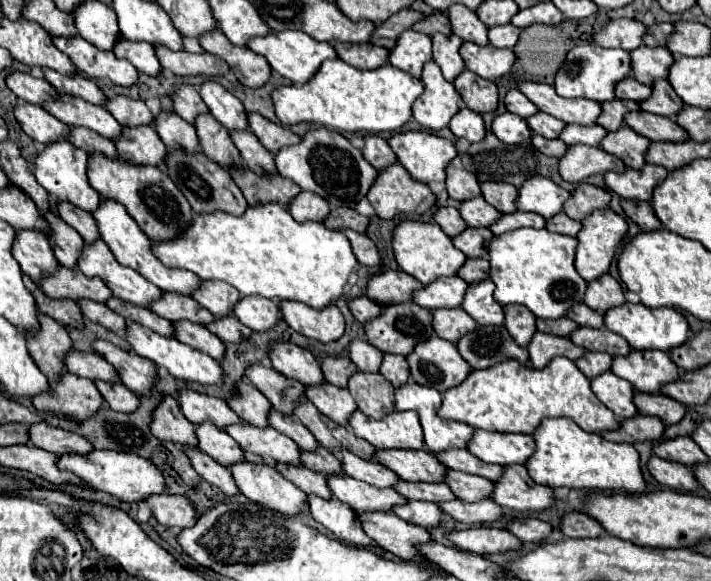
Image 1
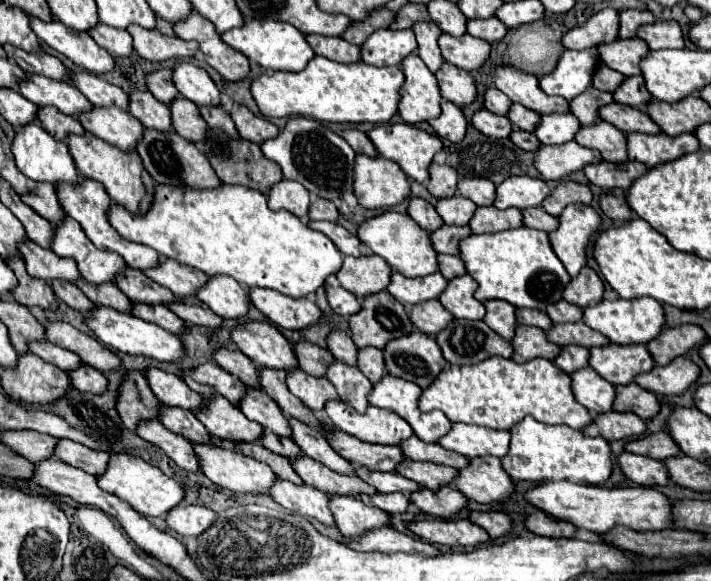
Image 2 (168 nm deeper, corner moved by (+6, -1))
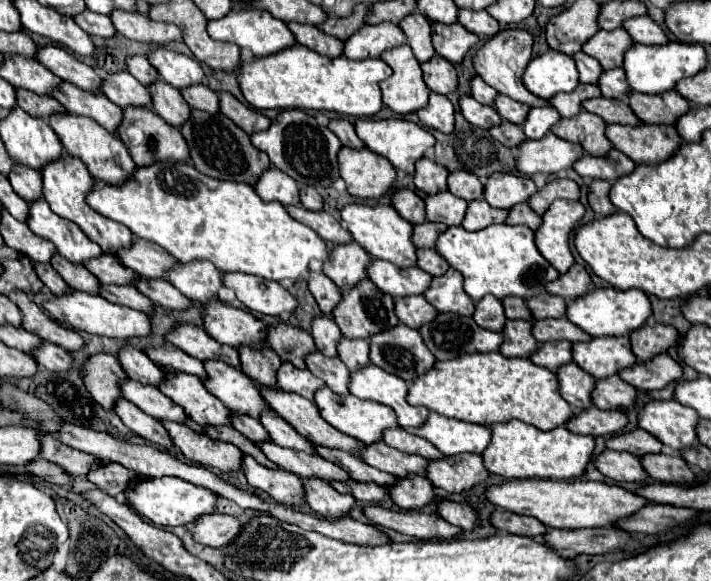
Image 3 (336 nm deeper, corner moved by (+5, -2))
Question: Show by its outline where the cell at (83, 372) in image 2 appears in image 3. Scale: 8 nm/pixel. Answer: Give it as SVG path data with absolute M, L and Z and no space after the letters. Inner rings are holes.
M42 342L30 354L38 362L38 366L44 366L52 372L64 372L66 368L70 368L70 362L72 362L70 354L64 348L58 348L56 344L50 344L50 342Z

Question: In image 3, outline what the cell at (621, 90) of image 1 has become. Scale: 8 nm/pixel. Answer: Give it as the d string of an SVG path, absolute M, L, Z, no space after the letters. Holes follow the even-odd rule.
M576 52L572 54L578 74L580 74L580 82L582 84L596 84L598 76L602 74L602 66L598 64L598 60L594 60L592 56L584 54L584 52Z

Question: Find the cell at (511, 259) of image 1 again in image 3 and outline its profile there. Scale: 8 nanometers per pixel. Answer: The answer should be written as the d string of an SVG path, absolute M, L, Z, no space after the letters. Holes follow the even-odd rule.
M494 224L478 232L468 232L462 226L450 226L438 236L434 250L464 276L464 290L474 302L486 294L500 300L506 296L520 296L526 300L526 296L538 296L538 292L544 292L544 286L560 276L540 256L534 244L534 232L526 226Z

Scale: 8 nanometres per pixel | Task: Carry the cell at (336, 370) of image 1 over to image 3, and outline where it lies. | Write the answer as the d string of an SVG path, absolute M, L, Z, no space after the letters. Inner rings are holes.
M278 324L278 326L268 326L268 328L270 330L266 332L266 340L270 348L274 348L274 352L282 360L292 362L298 368L306 368L304 356L316 350L312 336L306 330L290 326L290 324Z

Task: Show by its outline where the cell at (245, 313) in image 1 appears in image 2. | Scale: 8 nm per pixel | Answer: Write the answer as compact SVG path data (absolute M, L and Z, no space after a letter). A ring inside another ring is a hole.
M209 277L207 285L197 293L197 299L203 299L203 303L207 303L209 309L223 319L241 319L251 307L249 291L237 281L225 277Z

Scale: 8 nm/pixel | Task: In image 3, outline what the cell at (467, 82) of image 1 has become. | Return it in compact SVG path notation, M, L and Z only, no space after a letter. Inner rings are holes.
M434 54L428 62L420 64L422 72L424 72L424 82L432 92L438 94L450 94L458 88L458 78L456 78L456 70L454 66L444 60L442 56Z

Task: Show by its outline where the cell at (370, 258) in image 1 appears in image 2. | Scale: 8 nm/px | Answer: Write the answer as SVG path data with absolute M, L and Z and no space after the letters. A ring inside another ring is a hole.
M309 221L311 229L317 229L321 233L325 233L343 255L351 255L351 257L361 257L361 241L351 235L343 225L339 223L331 223L331 221Z

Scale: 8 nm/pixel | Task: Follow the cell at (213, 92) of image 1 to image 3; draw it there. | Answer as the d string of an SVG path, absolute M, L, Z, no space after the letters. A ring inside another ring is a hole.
M156 48L156 50L150 50L146 58L156 68L160 78L166 80L168 84L172 84L174 88L200 84L204 80L204 72L202 72L200 64L174 50Z

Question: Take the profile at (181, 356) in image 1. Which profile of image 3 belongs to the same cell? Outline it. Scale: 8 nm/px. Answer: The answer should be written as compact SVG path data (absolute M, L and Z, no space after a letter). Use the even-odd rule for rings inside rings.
M68 290L62 296L54 296L46 302L42 302L42 308L50 314L50 318L68 324L74 330L84 330L84 332L98 334L98 336L124 340L130 336L148 336L150 334L150 322L148 322L148 316L144 312L126 308L122 304L110 304L102 296L94 296L94 294L80 292L80 290Z

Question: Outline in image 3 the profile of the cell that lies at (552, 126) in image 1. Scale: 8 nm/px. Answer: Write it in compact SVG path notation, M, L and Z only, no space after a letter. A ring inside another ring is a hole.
M498 94L496 100L494 100L494 110L508 122L512 124L522 124L522 120L526 118L526 112L530 110L528 104L522 104L522 102L516 102L504 94Z

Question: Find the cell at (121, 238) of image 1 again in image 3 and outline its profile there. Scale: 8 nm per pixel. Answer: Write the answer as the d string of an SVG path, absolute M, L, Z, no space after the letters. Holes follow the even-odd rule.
M62 154L62 158L58 158L54 164L44 164L42 170L40 170L40 174L42 174L42 196L50 204L50 208L58 216L62 216L62 218L78 224L82 228L82 232L90 240L94 240L104 252L114 254L118 248L124 248L124 246L132 244L134 236L132 236L132 232L128 228L124 228L122 224L118 224L114 220L106 220L106 216L94 212L86 204L86 194L90 192L90 188L94 184L94 178L90 176L90 172L82 164L82 160L78 160L74 156L68 156L68 154Z

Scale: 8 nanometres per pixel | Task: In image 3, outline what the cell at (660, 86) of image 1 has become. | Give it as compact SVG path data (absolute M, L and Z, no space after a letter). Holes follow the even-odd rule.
M610 68L604 70L598 78L598 88L604 98L622 98L630 90L626 84L626 76L622 68Z

